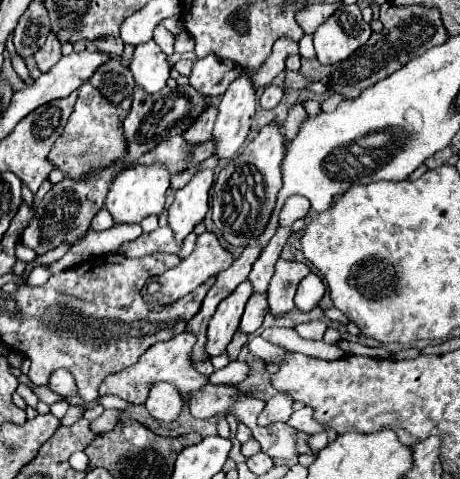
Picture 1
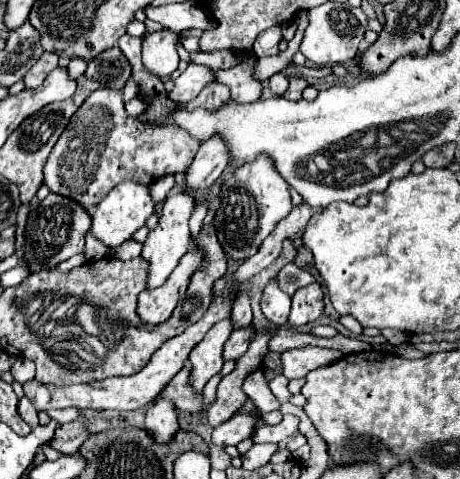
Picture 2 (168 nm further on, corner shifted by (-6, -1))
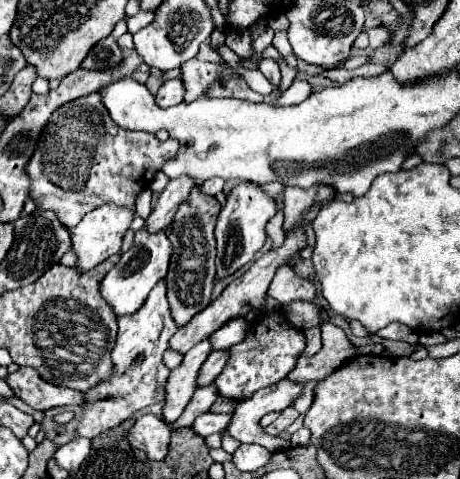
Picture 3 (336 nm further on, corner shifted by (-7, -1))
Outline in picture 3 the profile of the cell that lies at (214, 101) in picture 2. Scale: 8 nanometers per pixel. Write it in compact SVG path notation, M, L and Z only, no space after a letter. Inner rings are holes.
M197 58L187 60L181 66L181 78L185 86L185 96L183 100L197 100L203 96L207 84L213 84L219 76L233 76L235 72L227 64L211 64L211 62L201 62Z

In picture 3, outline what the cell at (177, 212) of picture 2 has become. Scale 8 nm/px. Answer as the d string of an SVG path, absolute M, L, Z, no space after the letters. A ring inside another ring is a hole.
M135 232L133 246L121 254L119 262L107 272L107 276L101 280L101 286L99 286L103 300L111 306L117 318L131 316L143 306L153 286L165 278L169 270L171 254L173 254L173 246L167 240L165 232L159 232L155 236L147 236L147 232Z

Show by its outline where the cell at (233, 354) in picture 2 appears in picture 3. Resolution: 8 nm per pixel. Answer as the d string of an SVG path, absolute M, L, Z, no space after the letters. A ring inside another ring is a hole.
M227 350L211 352L197 374L197 388L211 384L215 380L215 376L219 376L219 372L223 370L223 364L227 364Z

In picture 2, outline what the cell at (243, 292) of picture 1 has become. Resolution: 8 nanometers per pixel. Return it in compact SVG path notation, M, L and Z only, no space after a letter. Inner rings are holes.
M224 318L220 322L216 322L208 334L204 336L204 340L200 344L194 346L194 350L190 352L190 362L192 362L192 386L198 388L198 392L202 392L204 384L222 370L224 364L224 344L230 338L230 332L234 330L232 318Z

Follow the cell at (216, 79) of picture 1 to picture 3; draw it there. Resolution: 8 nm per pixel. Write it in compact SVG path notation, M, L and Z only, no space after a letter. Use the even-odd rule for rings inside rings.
M181 78L163 82L163 86L159 88L159 92L155 96L155 104L159 104L159 108L175 106L181 100L183 100L183 84L181 84Z

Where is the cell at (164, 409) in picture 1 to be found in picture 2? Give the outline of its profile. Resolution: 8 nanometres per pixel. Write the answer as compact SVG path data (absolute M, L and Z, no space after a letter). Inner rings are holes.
M158 398L146 412L146 430L154 434L154 440L160 444L170 442L174 434L180 430L178 424L178 412L172 400Z

